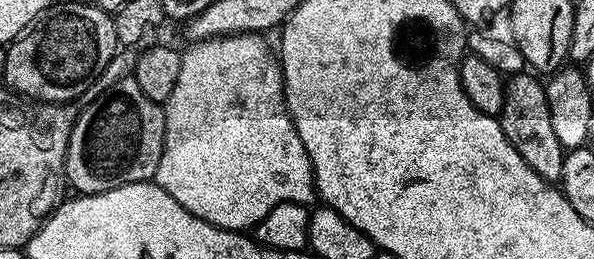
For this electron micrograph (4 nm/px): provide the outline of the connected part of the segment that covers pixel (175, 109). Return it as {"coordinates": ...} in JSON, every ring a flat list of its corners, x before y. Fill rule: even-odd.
{"coordinates":[[243,32,241,36,219,36,213,40,198,40,189,43,188,49,182,52,182,70,178,70,178,82,174,86,174,91,170,93,170,98,164,101,162,107,164,109,164,153,158,162,158,170,154,177,154,183,162,190,166,190,166,194,170,194,170,198,174,198,174,202,178,202,178,206,186,206,186,210,190,210,190,214,194,214,198,218,202,218,206,222,210,222,219,228,225,228,231,232,244,232,245,230,255,229,258,222,262,222,262,218,266,218,266,214,270,214,270,210,274,210,274,206,278,206,282,202,294,202,305,206,311,205,317,199,316,181,312,178,312,163,306,154,306,146,302,146,302,138,298,138,298,130,294,126,294,122,288,117,288,103,284,100,284,72,280,69,280,62,275,51,268,49,268,44,263,35,255,32]]}

